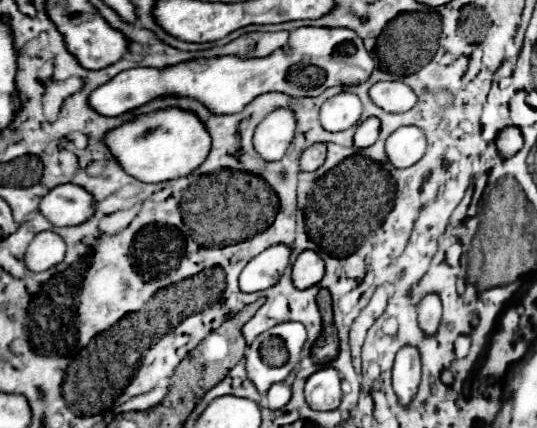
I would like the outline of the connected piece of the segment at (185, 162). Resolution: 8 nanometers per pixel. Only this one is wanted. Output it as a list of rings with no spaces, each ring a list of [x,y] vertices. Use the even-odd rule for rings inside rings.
[[[164,108],[134,116],[106,132],[104,142],[124,172],[140,182],[166,182],[188,176],[208,158],[212,148],[212,136],[204,122],[184,108]]]

